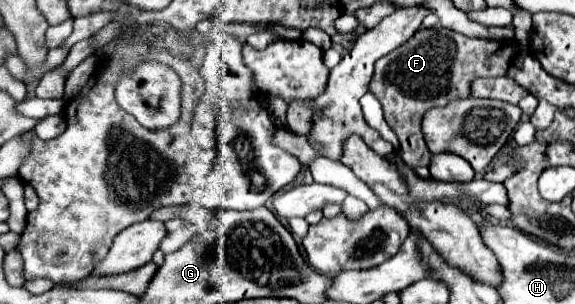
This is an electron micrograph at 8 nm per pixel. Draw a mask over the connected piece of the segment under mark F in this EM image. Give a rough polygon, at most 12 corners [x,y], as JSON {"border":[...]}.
{"border":[[420,28],[376,62],[408,166],[430,166],[422,114],[504,76],[516,40]]}

